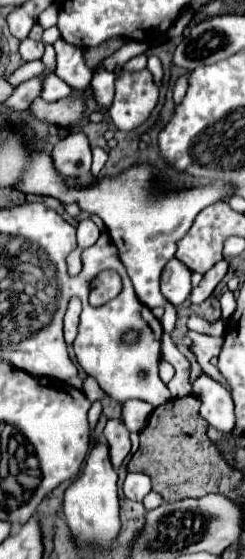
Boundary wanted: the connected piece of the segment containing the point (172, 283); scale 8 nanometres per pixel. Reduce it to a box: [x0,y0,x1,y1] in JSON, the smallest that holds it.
[161,259,193,307]

